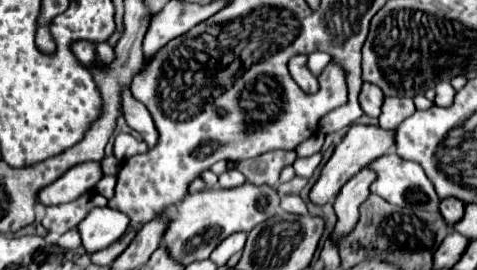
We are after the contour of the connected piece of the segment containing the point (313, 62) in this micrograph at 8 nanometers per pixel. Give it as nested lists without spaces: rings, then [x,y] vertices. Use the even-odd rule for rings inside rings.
[[[313,53],[313,55],[307,57],[307,69],[309,69],[315,77],[319,77],[321,71],[327,67],[329,59],[331,59],[331,57],[327,57],[327,53]]]

